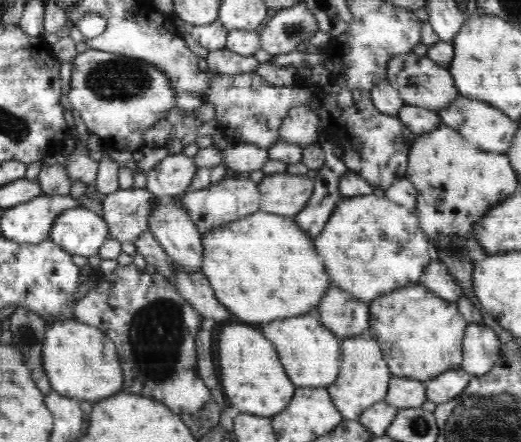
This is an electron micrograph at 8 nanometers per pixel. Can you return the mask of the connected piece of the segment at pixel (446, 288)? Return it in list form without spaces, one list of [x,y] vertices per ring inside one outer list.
[[[435,257],[428,265],[419,284],[423,285],[439,298],[449,302],[457,302],[463,297],[463,291],[456,278],[449,272],[443,262]]]

